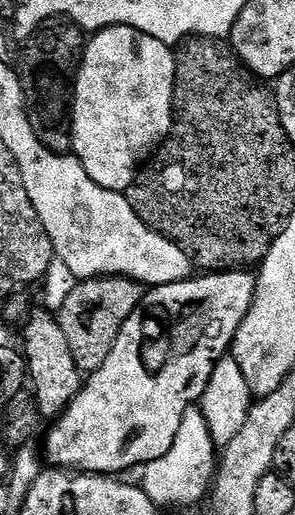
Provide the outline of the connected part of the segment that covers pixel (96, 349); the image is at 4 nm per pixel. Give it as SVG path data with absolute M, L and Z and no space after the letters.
M102 275L100 279L82 279L71 290L61 308L55 311L63 334L67 336L67 346L75 356L75 365L83 373L98 371L107 361L107 353L115 345L115 337L123 329L127 317L135 313L141 303L142 284L122 275Z

